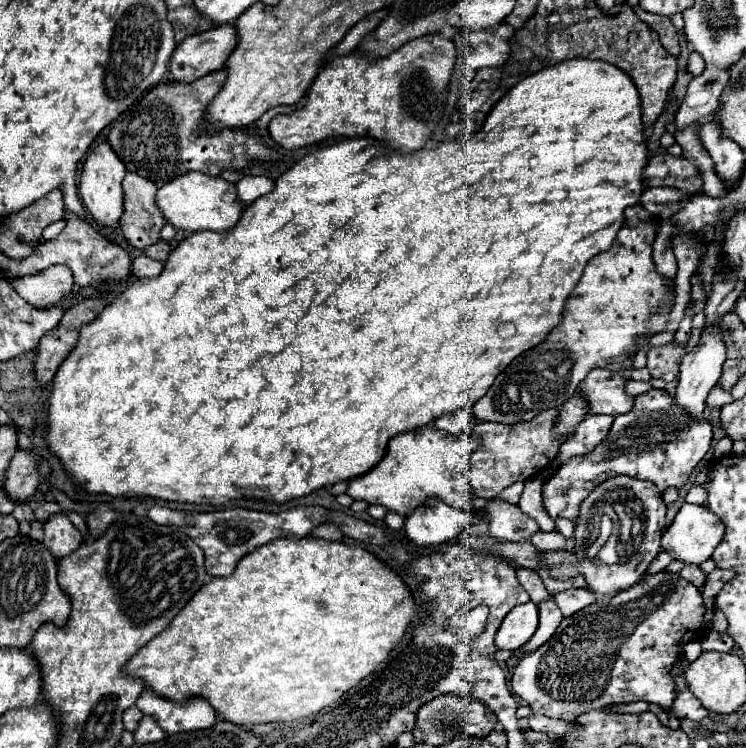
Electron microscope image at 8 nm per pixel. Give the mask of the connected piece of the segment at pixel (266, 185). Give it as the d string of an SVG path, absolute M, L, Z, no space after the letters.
M244 175L240 181L234 183L236 185L236 193L238 193L238 199L244 203L244 205L250 205L254 199L266 195L268 191L272 191L272 185L274 181L268 179L268 177L262 177L262 175Z

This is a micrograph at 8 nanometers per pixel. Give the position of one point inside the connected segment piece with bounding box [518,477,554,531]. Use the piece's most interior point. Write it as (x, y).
(531, 501)

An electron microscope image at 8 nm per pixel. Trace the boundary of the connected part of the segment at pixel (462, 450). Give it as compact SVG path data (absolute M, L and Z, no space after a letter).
M424 425L416 431L398 433L394 435L394 439L390 437L382 461L376 467L372 467L366 475L354 477L346 493L352 499L378 503L388 507L390 511L398 511L400 515L410 515L418 505L424 503L426 497L432 495L446 501L448 505L472 513L474 495L466 477L466 467L470 453L474 453L474 447L478 447L478 443L472 435L444 433L434 425Z

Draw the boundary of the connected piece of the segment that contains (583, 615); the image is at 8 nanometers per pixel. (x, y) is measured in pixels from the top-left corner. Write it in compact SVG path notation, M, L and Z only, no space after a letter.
M660 571L646 575L636 589L622 591L610 597L598 597L596 603L582 611L564 617L550 641L528 653L518 661L512 675L512 691L532 707L532 713L540 713L552 719L574 721L580 713L604 707L608 703L632 703L648 701L664 709L670 709L676 693L670 677L672 663L682 655L686 641L698 639L702 625L704 601L700 591L680 577L680 573Z

